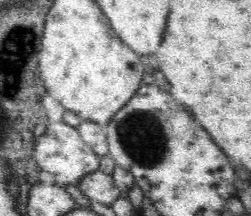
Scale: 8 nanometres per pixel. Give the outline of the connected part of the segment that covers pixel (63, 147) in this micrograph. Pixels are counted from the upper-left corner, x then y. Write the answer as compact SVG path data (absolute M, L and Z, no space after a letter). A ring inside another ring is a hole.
M64 121L46 125L46 131L35 141L34 157L38 168L52 173L56 178L55 185L60 188L64 188L67 184L78 187L78 181L82 179L82 175L100 170L99 155L92 147L86 145L78 128Z

